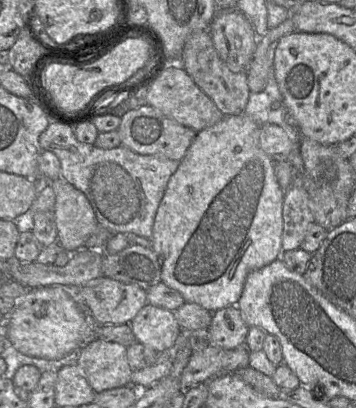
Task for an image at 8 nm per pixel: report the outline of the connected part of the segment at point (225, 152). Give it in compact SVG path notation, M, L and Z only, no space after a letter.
M242 113L225 116L217 124L199 131L185 156L180 161L177 170L168 181L153 224L151 248L156 253L161 267L161 282L177 290L186 303L196 303L212 313L228 306L237 306L248 274L279 259L282 254L283 201L285 192L281 189L276 179L275 162L259 145L259 129L260 126L257 123Z

